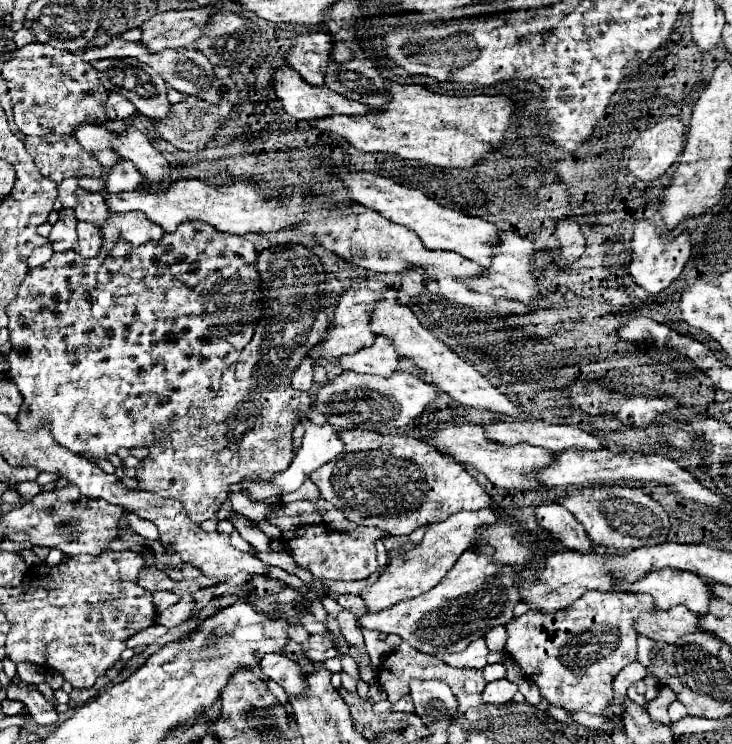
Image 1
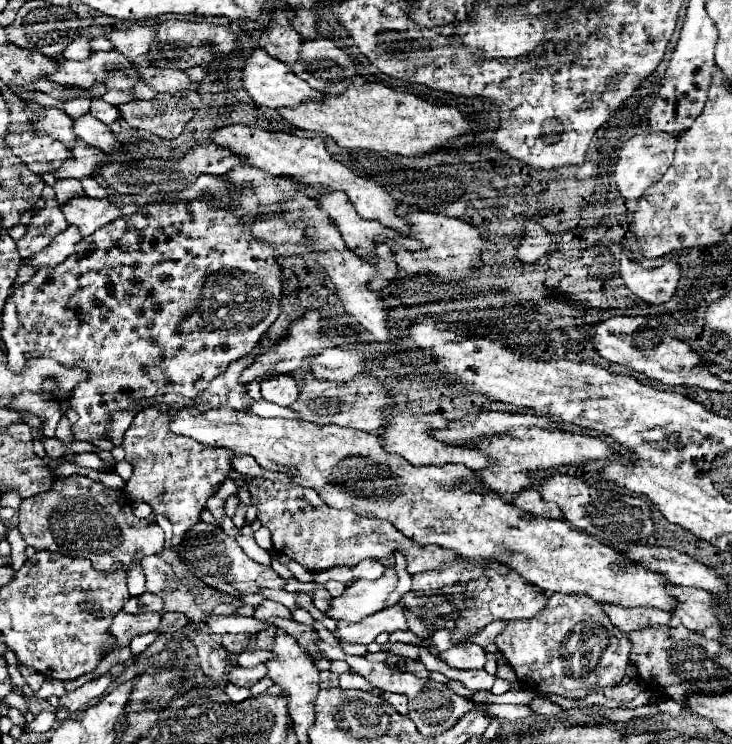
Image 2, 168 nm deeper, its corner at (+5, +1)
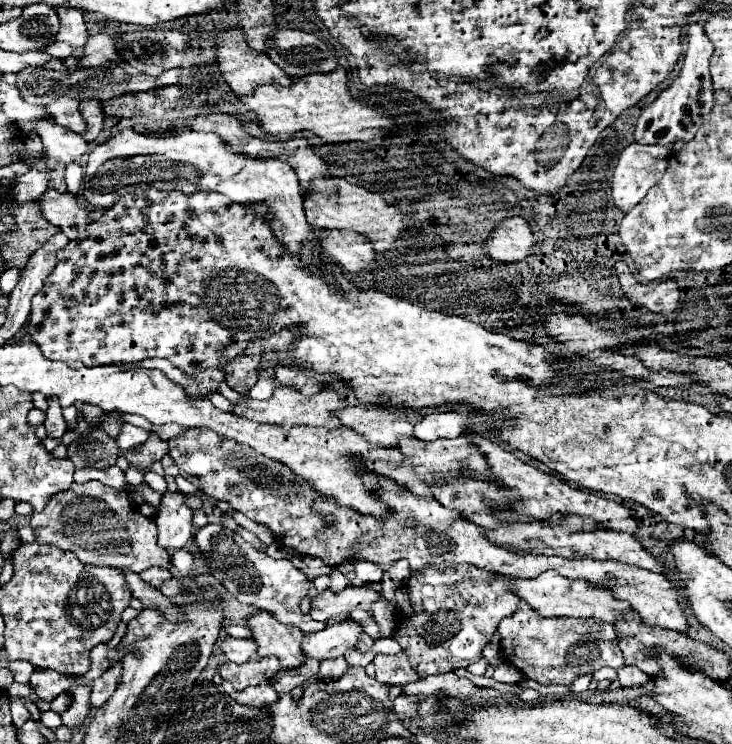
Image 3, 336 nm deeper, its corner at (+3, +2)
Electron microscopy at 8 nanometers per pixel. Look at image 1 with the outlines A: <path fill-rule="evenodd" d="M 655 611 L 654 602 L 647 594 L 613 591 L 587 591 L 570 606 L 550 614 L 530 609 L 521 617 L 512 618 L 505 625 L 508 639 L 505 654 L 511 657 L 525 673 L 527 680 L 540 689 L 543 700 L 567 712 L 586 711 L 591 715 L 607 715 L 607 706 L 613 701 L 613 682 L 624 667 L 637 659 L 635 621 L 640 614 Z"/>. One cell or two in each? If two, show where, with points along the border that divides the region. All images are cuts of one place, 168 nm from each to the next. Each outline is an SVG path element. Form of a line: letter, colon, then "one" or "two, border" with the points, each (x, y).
A: one

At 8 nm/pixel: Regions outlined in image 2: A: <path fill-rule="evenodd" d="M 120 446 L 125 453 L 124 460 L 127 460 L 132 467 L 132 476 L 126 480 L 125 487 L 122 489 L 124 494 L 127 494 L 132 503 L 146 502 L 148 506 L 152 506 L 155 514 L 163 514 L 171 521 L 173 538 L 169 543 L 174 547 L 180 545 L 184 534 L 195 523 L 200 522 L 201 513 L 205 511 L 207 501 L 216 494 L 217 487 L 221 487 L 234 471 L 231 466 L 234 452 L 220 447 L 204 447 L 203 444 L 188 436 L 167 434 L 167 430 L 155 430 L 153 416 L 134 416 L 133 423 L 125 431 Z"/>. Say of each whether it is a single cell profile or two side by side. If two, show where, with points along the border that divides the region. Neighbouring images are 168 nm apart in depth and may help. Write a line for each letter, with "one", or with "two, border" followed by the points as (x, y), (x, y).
A: one

